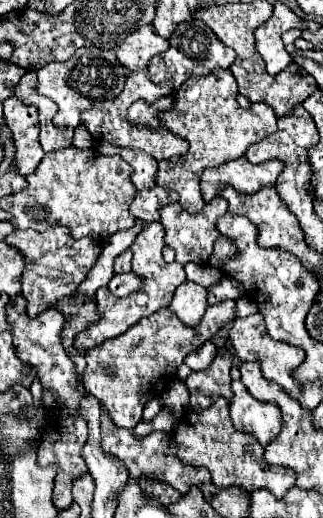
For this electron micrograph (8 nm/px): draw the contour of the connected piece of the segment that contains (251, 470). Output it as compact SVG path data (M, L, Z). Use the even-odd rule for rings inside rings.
M216 398L210 408L190 412L184 420L180 420L174 430L174 440L176 440L176 448L178 448L176 456L186 464L208 468L212 482L218 488L236 486L246 492L266 488L276 498L282 498L288 494L290 488L296 486L296 474L290 468L266 464L262 458L264 448L256 442L256 438L250 434L238 432L232 426L230 416L228 416L226 398Z

